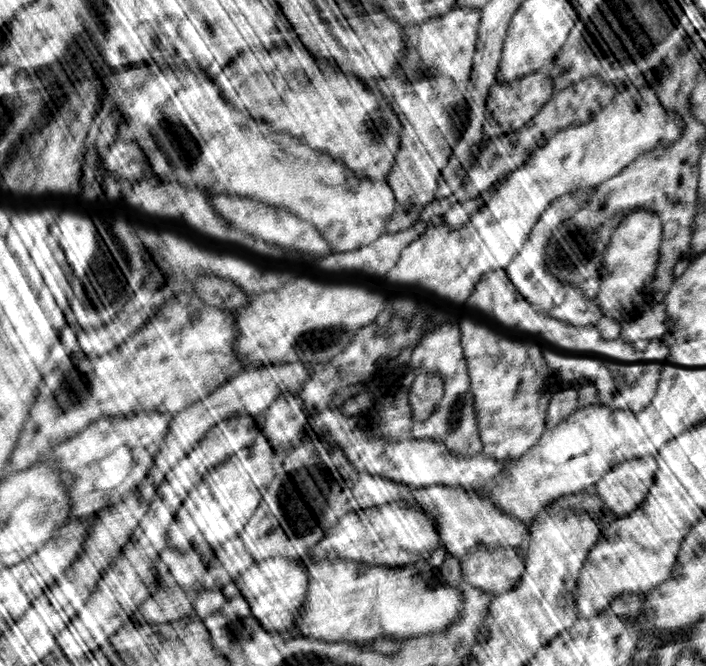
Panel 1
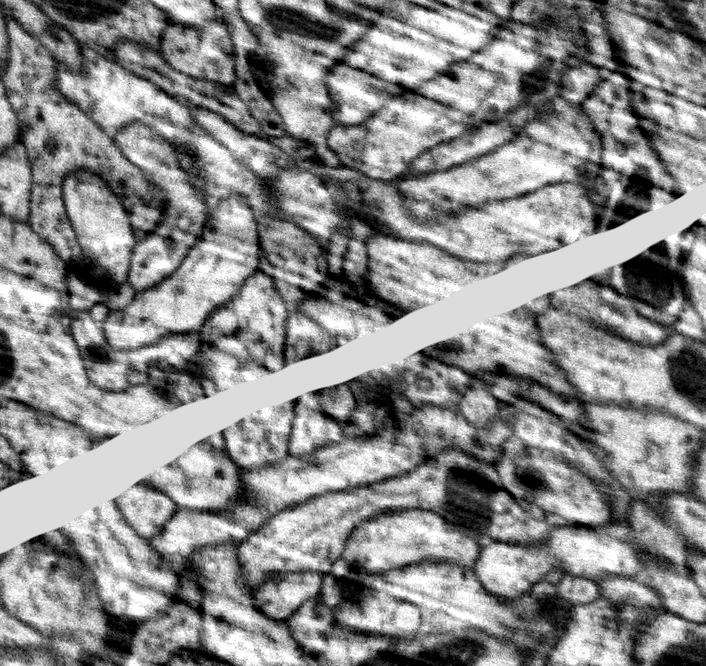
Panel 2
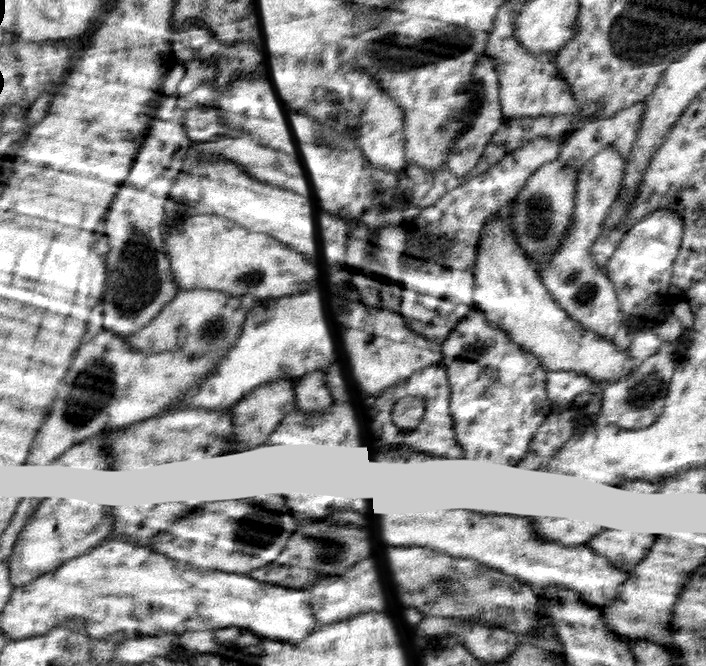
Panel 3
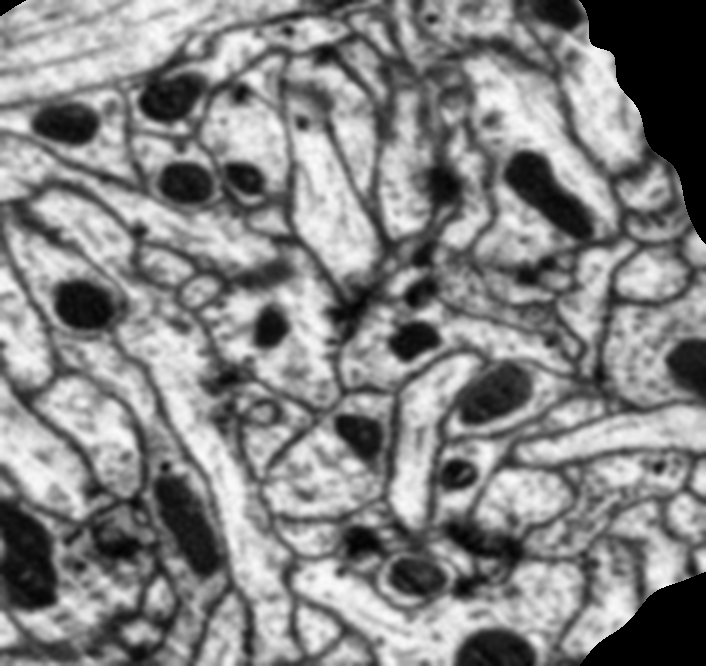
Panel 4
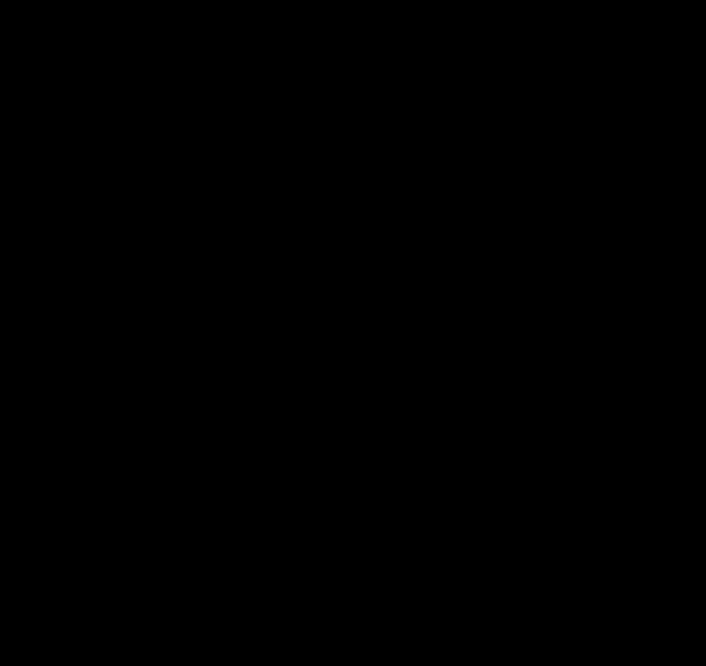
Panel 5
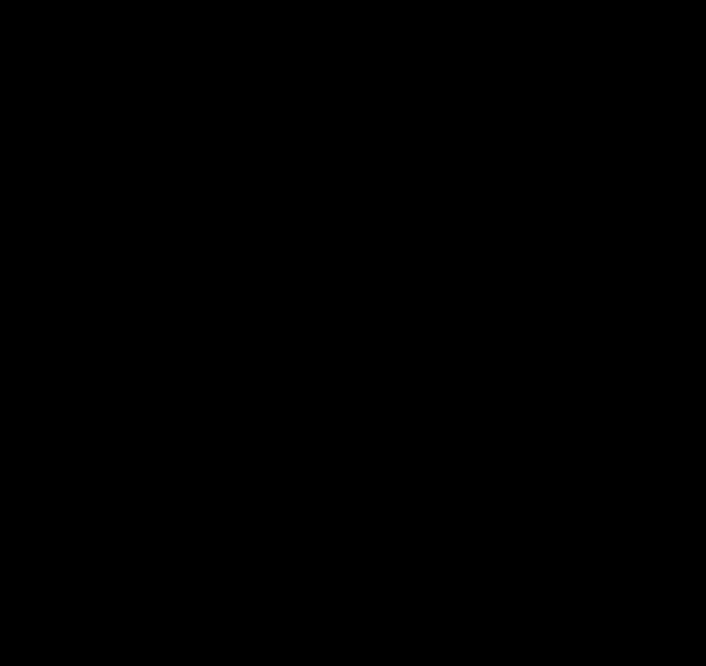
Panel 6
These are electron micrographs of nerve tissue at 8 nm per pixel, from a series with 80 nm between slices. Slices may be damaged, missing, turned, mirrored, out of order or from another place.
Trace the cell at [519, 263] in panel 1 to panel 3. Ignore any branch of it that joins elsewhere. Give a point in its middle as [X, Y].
[581, 290]

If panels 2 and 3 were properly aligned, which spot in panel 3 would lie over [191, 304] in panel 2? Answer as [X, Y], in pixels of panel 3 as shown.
[551, 344]

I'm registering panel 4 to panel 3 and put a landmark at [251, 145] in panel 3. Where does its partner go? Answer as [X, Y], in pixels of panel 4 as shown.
[364, 103]

